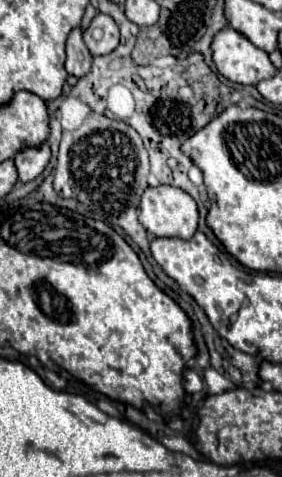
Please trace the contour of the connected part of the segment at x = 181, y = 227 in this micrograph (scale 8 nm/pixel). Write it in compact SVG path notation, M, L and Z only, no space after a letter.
M146 188L140 202L140 224L156 238L190 240L198 228L198 208L180 188Z

